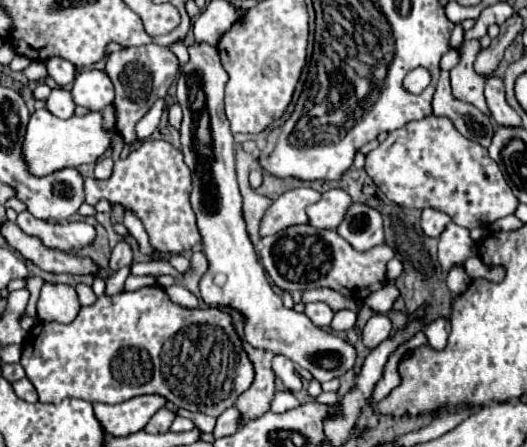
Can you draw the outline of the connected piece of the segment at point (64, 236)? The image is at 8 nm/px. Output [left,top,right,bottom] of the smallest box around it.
[17,212,95,252]

